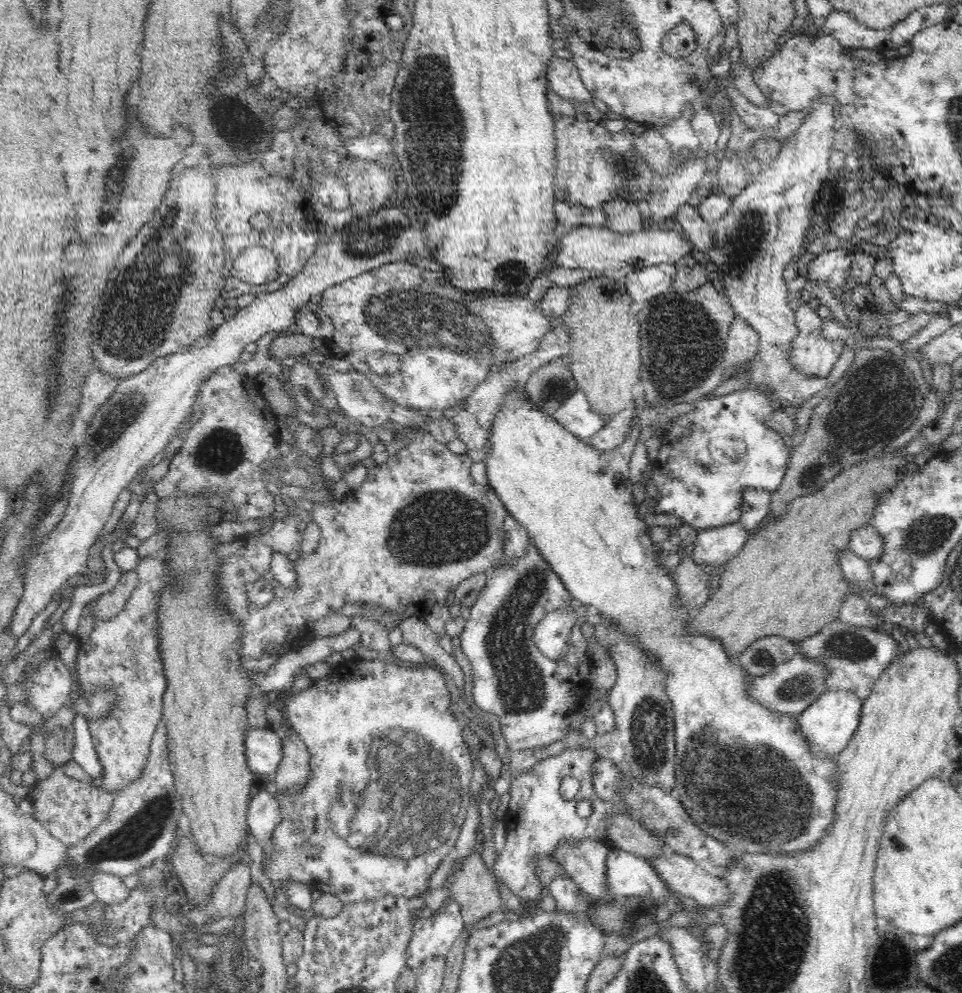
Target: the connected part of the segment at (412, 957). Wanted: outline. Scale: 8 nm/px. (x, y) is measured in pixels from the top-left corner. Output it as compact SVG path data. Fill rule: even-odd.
M456 901L450 902L440 915L418 918L406 950L407 966L416 971L426 957L445 957L463 928L464 919Z

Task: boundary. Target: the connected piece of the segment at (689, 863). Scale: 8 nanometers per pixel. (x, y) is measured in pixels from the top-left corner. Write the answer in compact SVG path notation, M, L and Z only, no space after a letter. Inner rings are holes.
M666 850L658 858L647 860L676 895L694 898L698 905L705 908L730 900L728 883L716 877L716 872L708 873L686 855Z

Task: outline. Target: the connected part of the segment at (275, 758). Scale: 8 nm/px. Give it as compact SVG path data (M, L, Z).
M251 728L246 730L246 763L261 781L271 778L282 762L281 733L270 728Z

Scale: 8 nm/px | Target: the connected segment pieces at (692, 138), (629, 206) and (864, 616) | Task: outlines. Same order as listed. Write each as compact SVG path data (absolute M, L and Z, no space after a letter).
M687 103L680 118L662 129L656 129L666 139L667 146L670 147L674 154L680 152L680 150L689 150L694 153L699 148L700 141L698 135L692 129L691 121L693 117L693 105Z
M624 199L610 200L601 210L605 214L606 226L610 231L628 234L646 228L640 206L636 202Z
M848 594L844 597L838 620L867 629L877 630L883 624L883 619L874 614L874 610L866 600L856 594Z

